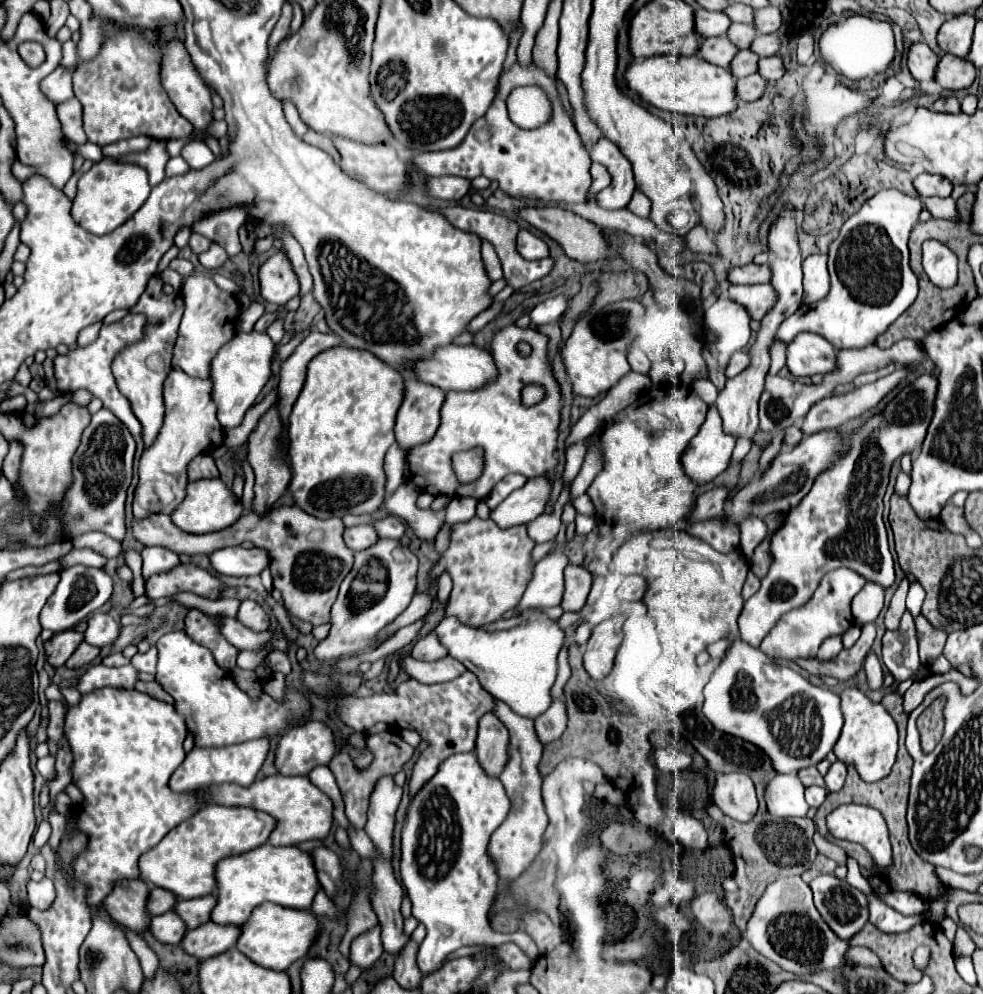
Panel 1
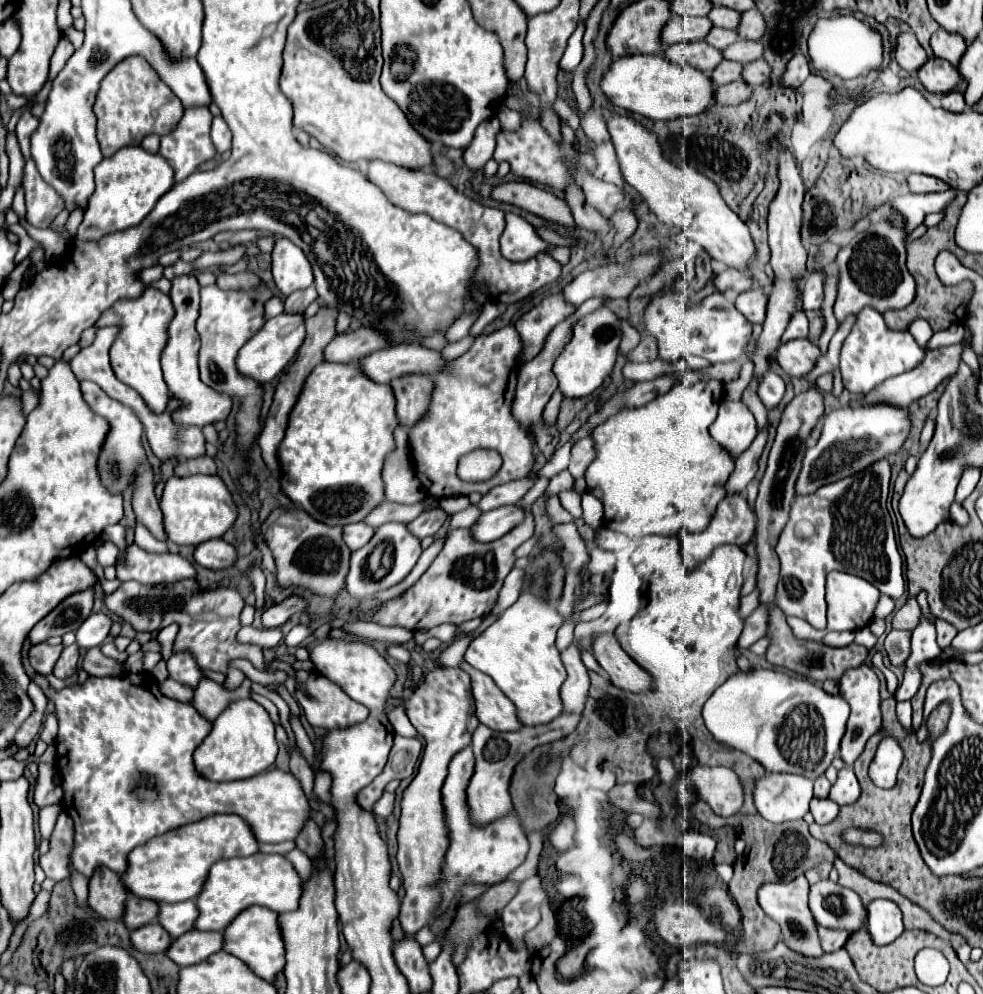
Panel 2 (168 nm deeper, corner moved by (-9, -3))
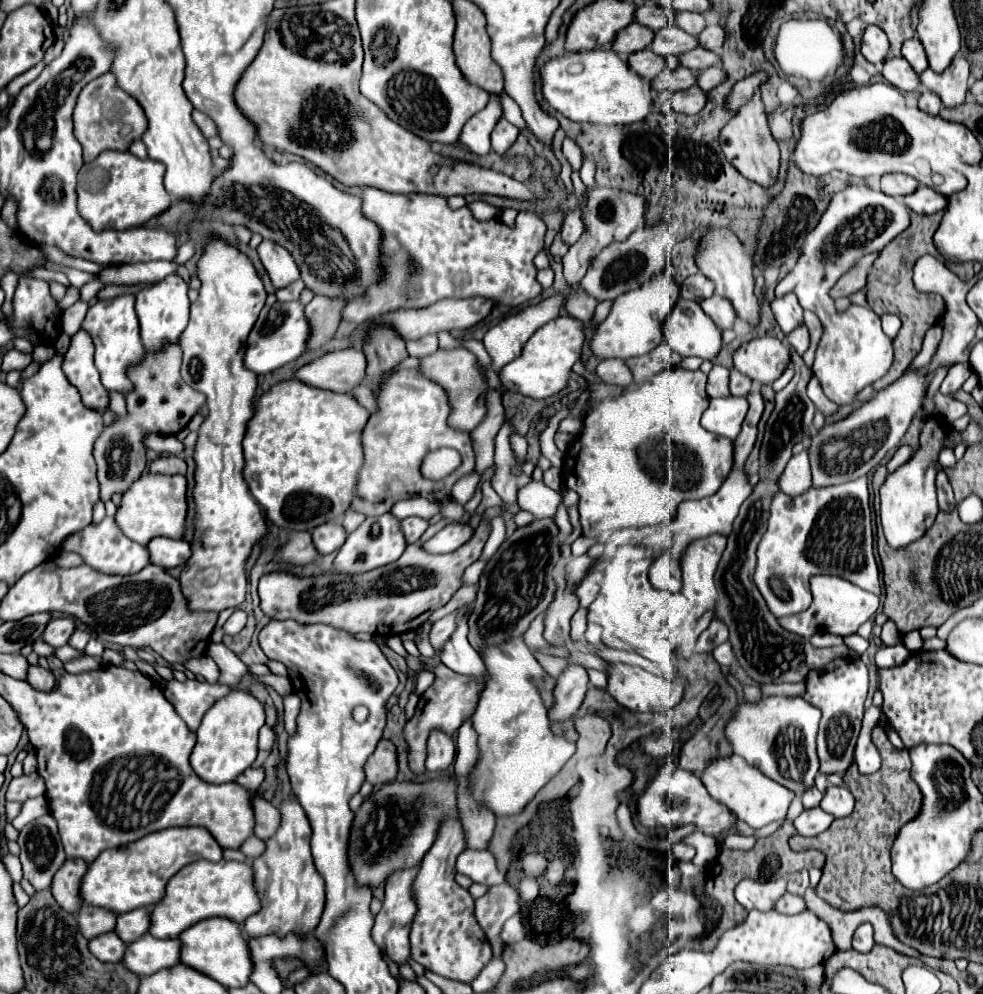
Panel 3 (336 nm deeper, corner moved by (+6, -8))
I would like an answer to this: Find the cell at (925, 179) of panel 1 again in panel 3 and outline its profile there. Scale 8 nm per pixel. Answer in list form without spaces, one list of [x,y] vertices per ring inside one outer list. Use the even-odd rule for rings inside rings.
[[[885,174],[881,178],[881,190],[893,198],[913,194],[917,188],[919,188],[919,182],[905,174]]]

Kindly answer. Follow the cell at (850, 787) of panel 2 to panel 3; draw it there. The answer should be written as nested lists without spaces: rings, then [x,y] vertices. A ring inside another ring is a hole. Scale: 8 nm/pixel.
[[[827,786],[827,792],[823,794],[819,806],[835,818],[843,818],[853,812],[853,802],[853,794],[845,786]]]

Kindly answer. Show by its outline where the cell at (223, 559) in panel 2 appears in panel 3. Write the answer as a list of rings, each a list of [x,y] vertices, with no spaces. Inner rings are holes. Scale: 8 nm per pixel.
[[[155,538],[147,546],[151,554],[151,562],[169,570],[175,566],[183,566],[185,560],[191,556],[191,544],[185,540],[171,540],[171,538]]]

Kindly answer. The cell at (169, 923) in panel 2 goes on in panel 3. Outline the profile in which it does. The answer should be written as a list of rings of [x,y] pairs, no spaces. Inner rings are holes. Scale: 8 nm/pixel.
[[[137,908],[133,912],[117,916],[117,926],[115,932],[119,934],[121,940],[133,942],[137,936],[143,936],[149,932],[149,916],[151,912],[147,908]]]

